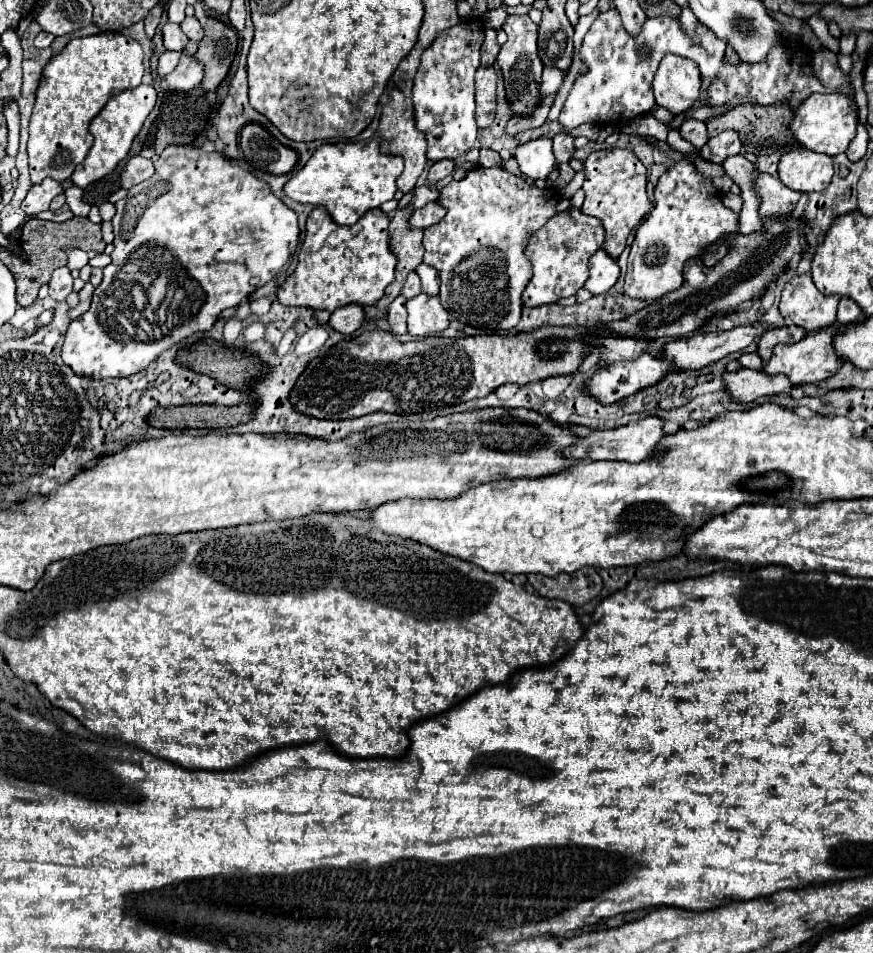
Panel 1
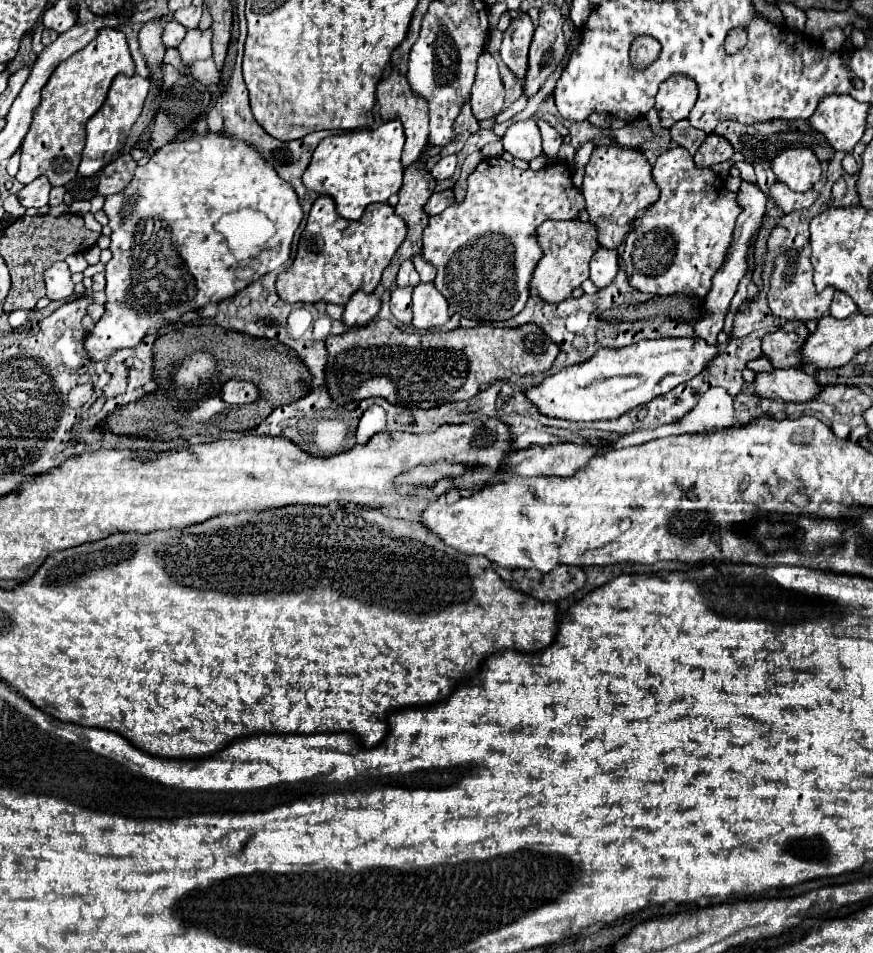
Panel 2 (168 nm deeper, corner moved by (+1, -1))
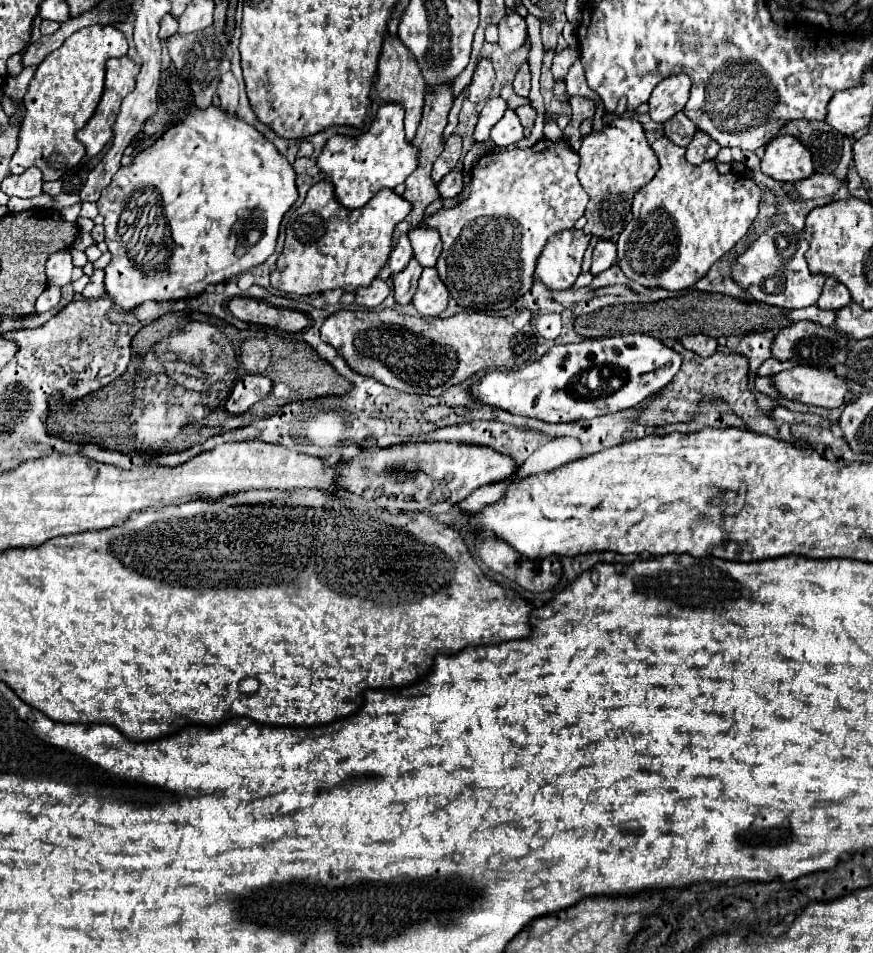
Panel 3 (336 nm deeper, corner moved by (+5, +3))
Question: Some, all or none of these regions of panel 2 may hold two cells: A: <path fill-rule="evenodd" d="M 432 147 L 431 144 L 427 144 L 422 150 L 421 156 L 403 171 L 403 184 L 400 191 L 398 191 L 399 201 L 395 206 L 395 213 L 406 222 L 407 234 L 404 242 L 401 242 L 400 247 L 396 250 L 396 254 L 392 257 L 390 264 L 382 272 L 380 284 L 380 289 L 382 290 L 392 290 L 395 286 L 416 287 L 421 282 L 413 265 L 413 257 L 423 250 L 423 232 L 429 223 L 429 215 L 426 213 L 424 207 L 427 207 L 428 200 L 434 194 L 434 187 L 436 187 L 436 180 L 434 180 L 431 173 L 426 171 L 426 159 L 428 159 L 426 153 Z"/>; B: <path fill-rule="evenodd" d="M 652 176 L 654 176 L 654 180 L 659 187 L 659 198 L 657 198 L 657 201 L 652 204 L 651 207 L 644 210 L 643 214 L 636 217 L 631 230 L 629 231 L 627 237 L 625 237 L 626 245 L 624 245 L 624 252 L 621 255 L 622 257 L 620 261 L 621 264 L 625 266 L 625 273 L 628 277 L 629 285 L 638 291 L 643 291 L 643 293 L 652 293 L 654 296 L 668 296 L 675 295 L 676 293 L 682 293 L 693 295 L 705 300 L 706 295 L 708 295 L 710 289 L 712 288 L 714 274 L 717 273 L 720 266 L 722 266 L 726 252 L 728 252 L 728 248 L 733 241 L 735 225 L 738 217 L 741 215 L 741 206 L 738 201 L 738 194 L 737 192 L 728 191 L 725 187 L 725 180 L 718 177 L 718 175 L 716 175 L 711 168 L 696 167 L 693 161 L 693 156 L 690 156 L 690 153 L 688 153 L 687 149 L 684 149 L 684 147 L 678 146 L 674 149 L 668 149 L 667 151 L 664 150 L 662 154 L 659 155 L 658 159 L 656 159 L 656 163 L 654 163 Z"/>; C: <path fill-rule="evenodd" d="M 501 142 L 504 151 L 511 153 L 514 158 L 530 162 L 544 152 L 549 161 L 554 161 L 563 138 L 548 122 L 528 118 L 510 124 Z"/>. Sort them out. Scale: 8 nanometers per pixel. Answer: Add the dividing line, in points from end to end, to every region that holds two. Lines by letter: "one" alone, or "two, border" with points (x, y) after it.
A: two, border (412, 259), (404, 260), (397, 268), (395, 285)
B: one
C: two, border (537, 121), (536, 124), (539, 128), (541, 149), (543, 151)

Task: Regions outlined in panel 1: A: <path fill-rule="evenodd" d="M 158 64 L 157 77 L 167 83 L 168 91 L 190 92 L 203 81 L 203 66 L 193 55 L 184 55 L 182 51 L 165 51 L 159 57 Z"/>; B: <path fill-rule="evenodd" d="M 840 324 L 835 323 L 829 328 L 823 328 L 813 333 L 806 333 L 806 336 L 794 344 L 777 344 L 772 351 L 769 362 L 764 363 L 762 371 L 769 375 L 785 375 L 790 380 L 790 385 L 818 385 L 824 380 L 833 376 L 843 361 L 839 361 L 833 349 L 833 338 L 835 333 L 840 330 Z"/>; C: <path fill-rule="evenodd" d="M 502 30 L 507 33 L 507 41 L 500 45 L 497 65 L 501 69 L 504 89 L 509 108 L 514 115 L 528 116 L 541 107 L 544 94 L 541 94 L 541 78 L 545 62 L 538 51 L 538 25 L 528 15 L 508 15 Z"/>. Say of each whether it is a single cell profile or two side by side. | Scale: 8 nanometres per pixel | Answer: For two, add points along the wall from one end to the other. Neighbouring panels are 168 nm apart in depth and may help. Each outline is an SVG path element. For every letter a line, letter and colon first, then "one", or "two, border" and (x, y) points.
A: two, border (183, 54), (174, 67), (164, 79)
B: one
C: one

